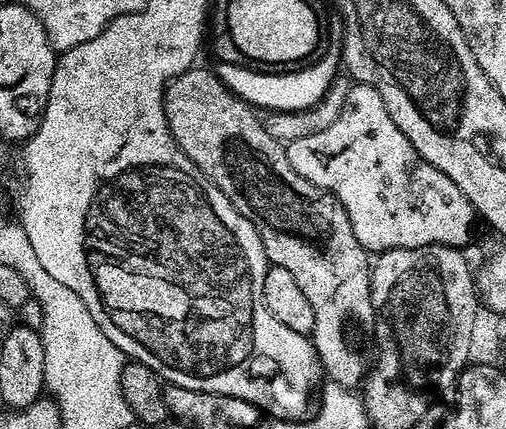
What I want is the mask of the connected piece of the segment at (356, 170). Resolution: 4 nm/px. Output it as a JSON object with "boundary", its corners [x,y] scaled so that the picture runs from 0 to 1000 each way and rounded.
{"boundary":[[[704,193],[688,214],[672,270],[654,294],[630,312],[605,315],[565,338],[567,366],[611,424],[658,450],[690,499],[698,545],[727,590],[747,592],[787,578],[822,578],[877,569],[889,578],[915,578],[931,559],[931,529],[943,515],[943,497],[927,462],[903,443],[903,434],[879,406],[840,373],[785,303],[785,284],[769,275],[753,219],[727,196]]]}

